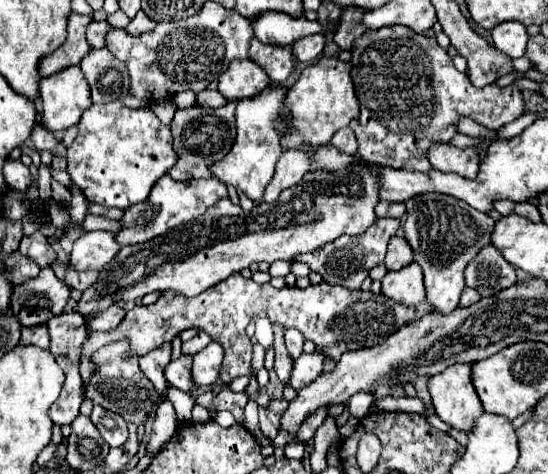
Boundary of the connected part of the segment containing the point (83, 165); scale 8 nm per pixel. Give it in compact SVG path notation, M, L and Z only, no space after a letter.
M119 102L91 104L77 126L79 134L69 146L67 165L73 182L77 182L89 202L121 210L143 202L153 184L177 162L171 128L151 108L131 110Z

